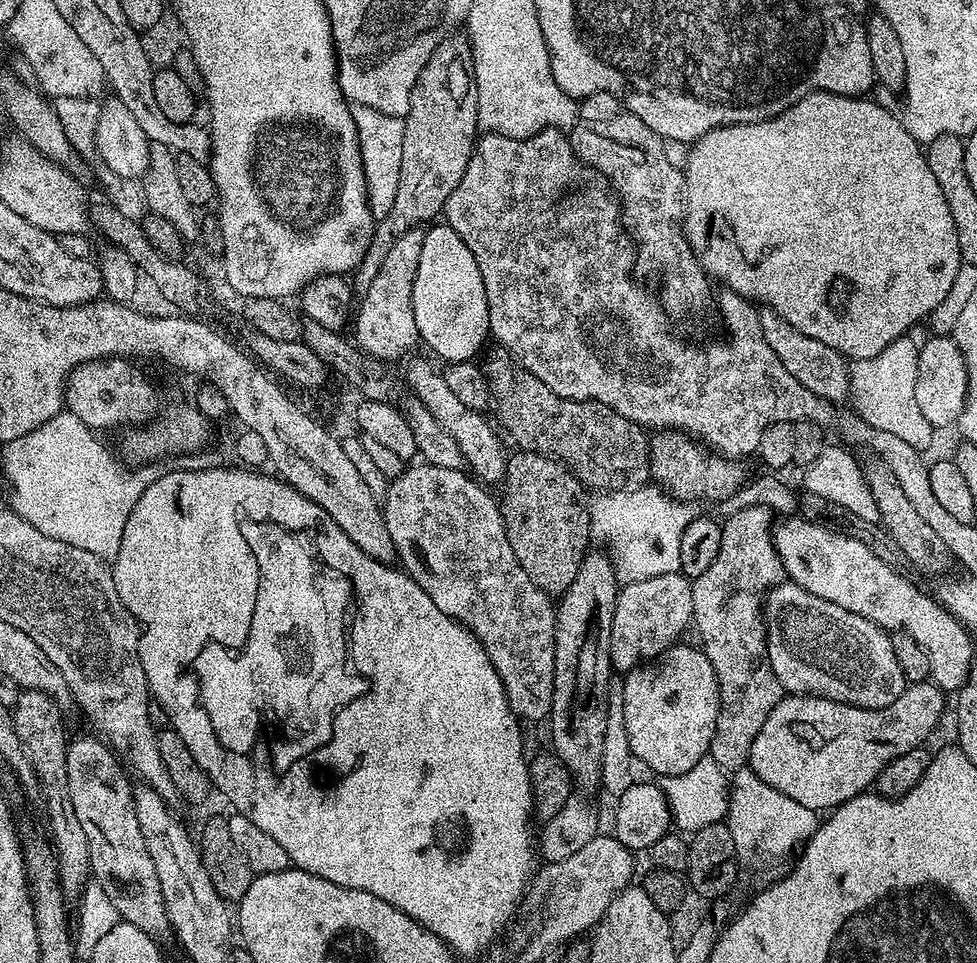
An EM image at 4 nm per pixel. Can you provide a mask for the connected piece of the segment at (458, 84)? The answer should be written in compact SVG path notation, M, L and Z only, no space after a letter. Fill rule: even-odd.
M467 35L445 36L444 41L434 50L434 54L430 54L430 62L426 62L422 74L418 74L418 82L410 98L410 110L402 119L404 137L402 138L402 166L398 178L398 194L387 216L375 225L368 253L354 270L354 277L356 276L354 288L360 294L370 290L370 282L374 282L378 270L382 270L382 262L386 262L386 254L390 254L390 246L398 237L406 234L406 230L435 221L443 213L450 194L454 194L454 186L458 186L458 182L462 182L462 174L466 174L466 166L470 162L478 139L477 124L479 122L478 86L475 84L472 48Z

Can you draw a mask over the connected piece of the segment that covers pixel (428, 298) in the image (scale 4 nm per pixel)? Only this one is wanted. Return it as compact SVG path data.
M446 222L433 223L425 231L412 305L419 339L430 351L437 352L448 364L477 359L484 339L487 341L490 336L486 286L482 282L482 270L478 270L478 262L470 254L470 246Z

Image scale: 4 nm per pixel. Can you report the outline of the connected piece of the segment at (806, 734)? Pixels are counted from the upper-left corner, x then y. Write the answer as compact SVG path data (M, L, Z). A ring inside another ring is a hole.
M931 682L908 684L904 693L894 698L890 706L881 708L859 708L828 700L824 696L788 694L780 699L774 710L770 710L770 718L762 722L762 730L758 730L754 746L750 746L748 764L754 774L766 782L766 786L782 790L786 798L794 798L794 802L802 802L802 806L820 814L867 793L894 758L902 758L902 754L927 745L932 731L944 716L944 699L945 693Z

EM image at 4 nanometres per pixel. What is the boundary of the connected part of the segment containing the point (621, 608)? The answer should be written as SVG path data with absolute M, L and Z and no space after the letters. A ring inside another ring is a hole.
M680 572L658 574L658 578L624 584L617 593L611 624L610 652L613 669L629 672L656 659L681 639L680 634L691 623L692 612L692 580Z

